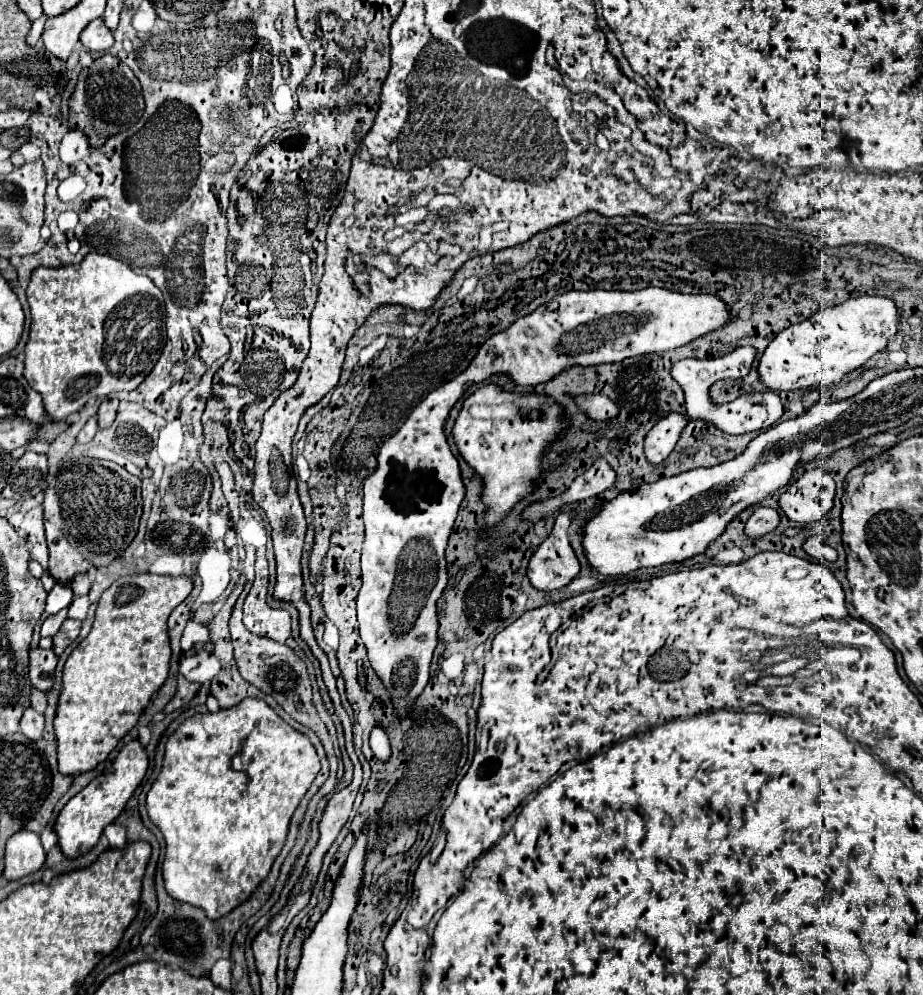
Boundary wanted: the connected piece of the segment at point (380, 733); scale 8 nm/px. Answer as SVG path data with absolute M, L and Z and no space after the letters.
M376 726L376 728L372 730L372 734L370 734L370 748L372 748L372 752L374 752L376 758L388 760L388 756L390 756L388 736L386 736L386 732L384 732L382 728L378 728L378 726Z

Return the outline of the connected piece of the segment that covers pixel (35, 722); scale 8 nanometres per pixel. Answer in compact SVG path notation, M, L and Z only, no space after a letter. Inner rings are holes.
M26 708L24 716L20 720L20 732L26 734L28 738L36 740L36 738L40 738L42 730L44 730L44 716L40 712L36 712L34 708Z

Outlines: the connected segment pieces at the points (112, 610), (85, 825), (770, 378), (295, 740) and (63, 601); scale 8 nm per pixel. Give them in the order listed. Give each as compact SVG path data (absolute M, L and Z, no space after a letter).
M130 574L130 576L122 576L118 580L114 580L114 584L110 588L104 590L98 608L96 608L96 616L94 616L94 624L90 634L72 650L72 654L68 656L66 664L64 664L64 674L62 674L62 690L58 696L58 708L56 708L56 716L54 716L54 734L56 734L56 744L58 744L58 770L66 776L78 776L84 772L94 770L100 762L104 762L108 758L108 754L114 750L114 746L118 744L118 740L136 726L142 710L146 708L148 700L152 698L154 692L158 692L158 688L164 684L166 676L168 676L168 662L170 662L170 640L168 640L168 616L170 612L182 602L186 600L186 596L192 590L192 580L188 576L156 576L156 574Z
M132 740L118 752L116 760L104 774L96 776L84 790L80 790L74 798L68 800L68 804L58 812L54 822L58 846L66 858L78 858L96 846L104 826L114 822L114 818L124 810L126 802L146 776L146 770L148 770L146 750L138 740Z
M860 296L850 298L838 306L822 308L804 322L792 324L776 334L758 360L760 382L770 390L830 386L886 348L888 338L896 332L898 308L890 298Z
M246 698L238 706L232 706L228 710L218 710L216 714L210 714L210 712L208 714L194 714L192 718L184 720L174 730L174 734L168 736L162 770L146 796L148 816L158 826L158 830L164 834L164 840L166 840L166 854L164 854L162 872L164 872L164 884L166 884L168 894L180 902L188 902L192 906L202 908L208 914L208 918L222 918L224 914L234 910L236 904L242 904L248 898L248 894L252 894L252 890L256 890L256 884L260 884L268 876L274 858L278 856L278 852L284 846L290 818L292 818L296 806L300 804L302 796L310 788L312 780L316 778L318 770L320 770L318 754L312 748L312 744L308 742L308 738L304 738L300 732L296 732L284 720L280 720L280 716L264 700Z
M56 582L54 588L48 592L48 600L46 600L46 614L56 614L62 608L68 608L72 602L72 588L70 584L62 584Z

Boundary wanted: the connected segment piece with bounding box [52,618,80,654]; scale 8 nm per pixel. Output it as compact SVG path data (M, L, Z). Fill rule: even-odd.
M66 618L64 624L60 626L58 634L54 636L54 652L56 654L62 654L66 646L70 646L80 634L80 620L72 620L72 618Z

